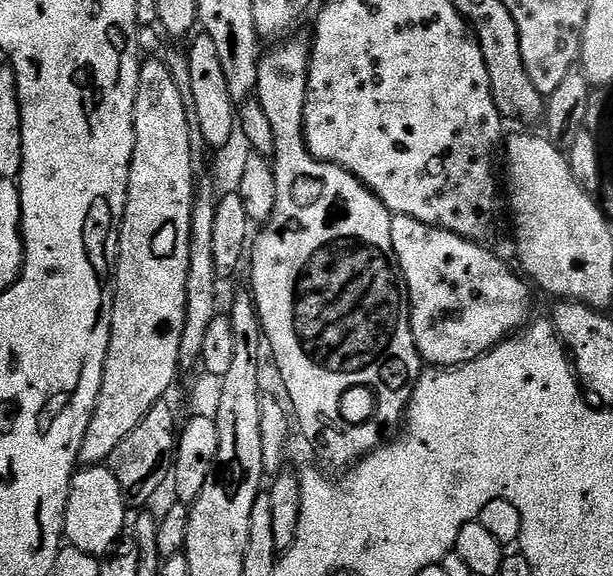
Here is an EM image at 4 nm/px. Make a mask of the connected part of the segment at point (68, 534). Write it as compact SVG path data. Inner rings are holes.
M103 465L83 467L71 478L69 499L65 507L63 535L66 544L77 547L77 551L85 551L85 555L97 558L106 557L109 550L124 536L123 528L128 528L129 506L124 503L121 487L117 487L117 479L113 479L110 468Z

